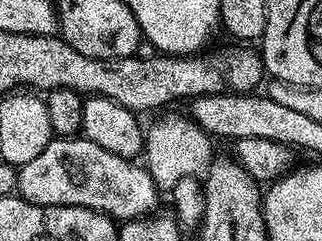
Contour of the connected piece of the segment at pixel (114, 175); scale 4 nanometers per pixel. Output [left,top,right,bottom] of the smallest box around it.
[16,137,159,221]

